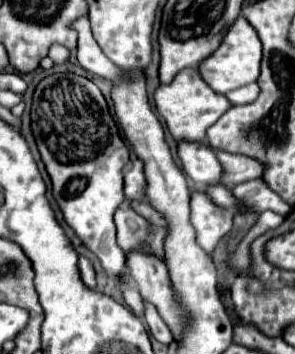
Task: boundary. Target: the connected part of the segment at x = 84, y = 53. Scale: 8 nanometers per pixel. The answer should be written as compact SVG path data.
M80 17L74 23L74 29L78 31L78 63L90 71L92 75L104 77L104 79L112 79L112 83L122 83L126 81L126 75L122 69L118 69L110 59L104 57L104 53L100 51L100 45L96 43L96 39L92 37L90 31L90 23L88 17Z

